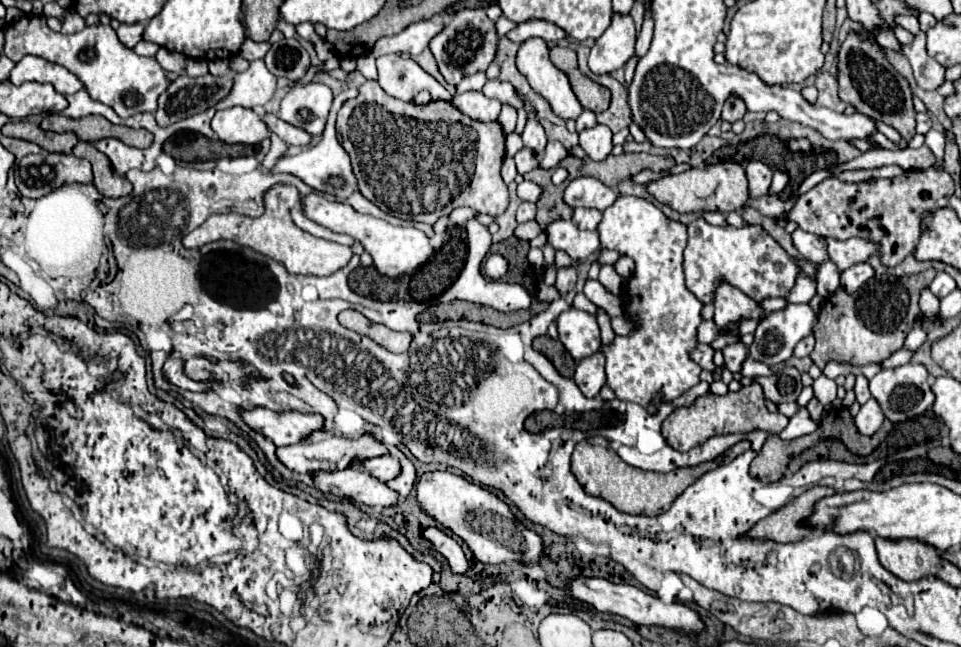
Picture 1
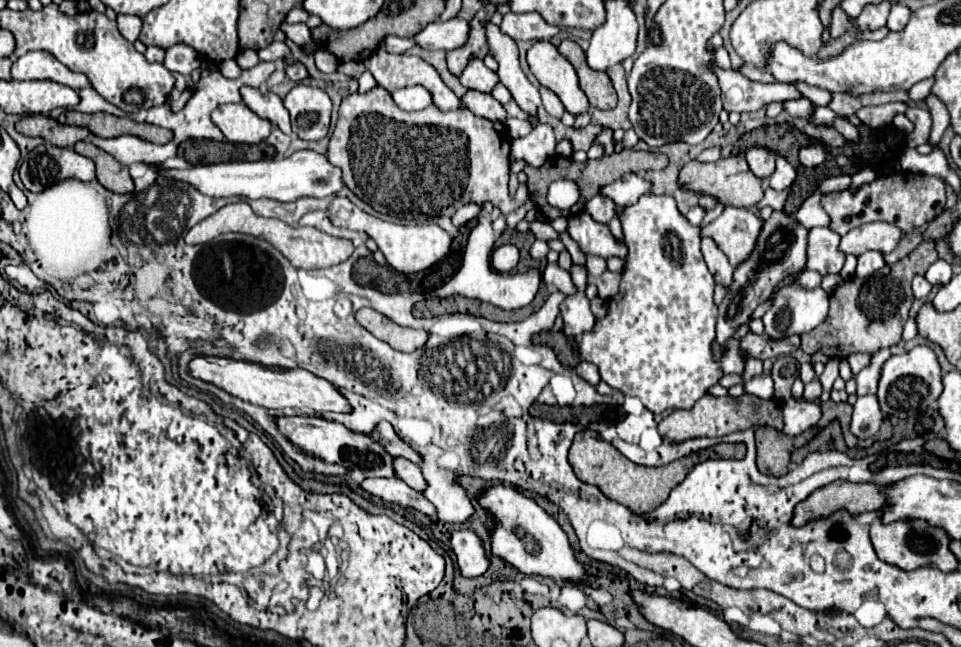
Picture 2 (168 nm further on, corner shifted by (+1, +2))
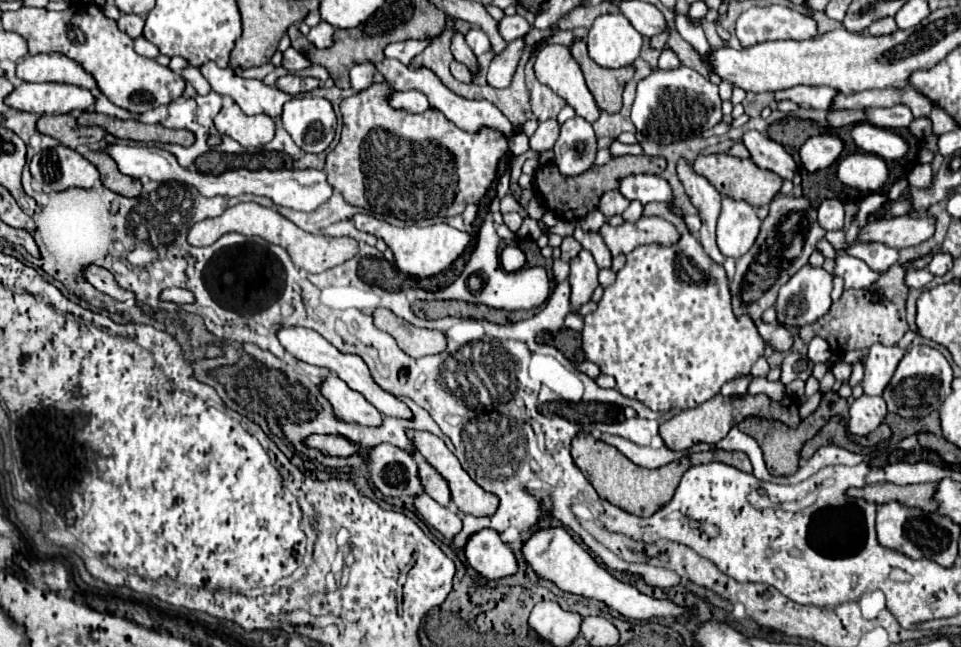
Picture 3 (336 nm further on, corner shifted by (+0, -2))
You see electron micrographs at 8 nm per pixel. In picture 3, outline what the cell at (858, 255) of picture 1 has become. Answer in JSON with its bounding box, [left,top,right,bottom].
[859,216,935,248]

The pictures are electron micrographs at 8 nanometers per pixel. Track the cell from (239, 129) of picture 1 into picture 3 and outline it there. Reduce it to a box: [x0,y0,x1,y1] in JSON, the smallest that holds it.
[215,102,275,146]

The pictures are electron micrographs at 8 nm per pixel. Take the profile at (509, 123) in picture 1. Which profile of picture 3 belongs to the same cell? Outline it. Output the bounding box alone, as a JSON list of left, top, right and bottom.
[487,38,525,88]

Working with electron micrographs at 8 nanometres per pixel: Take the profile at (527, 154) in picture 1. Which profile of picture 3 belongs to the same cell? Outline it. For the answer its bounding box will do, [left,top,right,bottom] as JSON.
[529,118,561,152]

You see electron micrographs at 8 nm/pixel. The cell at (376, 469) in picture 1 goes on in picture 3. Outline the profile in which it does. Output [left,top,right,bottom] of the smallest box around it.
[417,454,453,508]

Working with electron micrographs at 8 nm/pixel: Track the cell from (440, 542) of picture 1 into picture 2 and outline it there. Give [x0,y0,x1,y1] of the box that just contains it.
[450,530,488,578]

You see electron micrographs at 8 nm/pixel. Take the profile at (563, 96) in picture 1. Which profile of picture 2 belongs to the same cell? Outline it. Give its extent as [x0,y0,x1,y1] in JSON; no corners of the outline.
[526,42,590,116]

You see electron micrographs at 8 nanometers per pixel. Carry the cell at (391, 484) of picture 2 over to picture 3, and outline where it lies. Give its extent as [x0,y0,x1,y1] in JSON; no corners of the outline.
[415,494,461,538]

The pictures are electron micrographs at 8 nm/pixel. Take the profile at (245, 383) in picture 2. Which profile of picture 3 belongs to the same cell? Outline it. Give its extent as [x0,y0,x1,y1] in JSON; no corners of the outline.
[321,374,383,426]

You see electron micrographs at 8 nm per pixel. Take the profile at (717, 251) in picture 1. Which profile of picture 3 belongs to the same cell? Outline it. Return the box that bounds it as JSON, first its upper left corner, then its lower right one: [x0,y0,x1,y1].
[717,196,761,258]

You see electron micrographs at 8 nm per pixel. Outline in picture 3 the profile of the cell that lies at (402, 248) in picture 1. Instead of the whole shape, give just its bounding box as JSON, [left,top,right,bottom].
[353,214,471,278]

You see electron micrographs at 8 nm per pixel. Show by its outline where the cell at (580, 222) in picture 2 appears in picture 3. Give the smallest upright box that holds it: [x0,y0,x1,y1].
[599,216,681,256]

